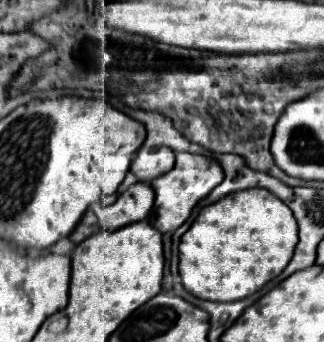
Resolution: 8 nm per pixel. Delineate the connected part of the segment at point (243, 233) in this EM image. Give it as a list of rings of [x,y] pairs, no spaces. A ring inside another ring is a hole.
[[[264,188],[232,192],[204,206],[182,236],[180,278],[188,292],[214,302],[236,302],[258,292],[290,262],[298,244],[298,224],[292,210]]]

